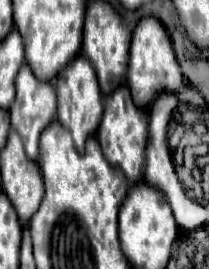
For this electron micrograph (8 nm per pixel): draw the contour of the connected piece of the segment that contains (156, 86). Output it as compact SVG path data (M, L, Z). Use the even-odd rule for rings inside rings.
M153 16L141 18L133 30L127 86L131 88L135 104L143 106L143 108L147 108L147 104L151 104L155 100L155 94L159 94L159 90L179 90L179 86L183 86L183 72L181 72L181 66L173 52L169 32L163 26L163 22Z

